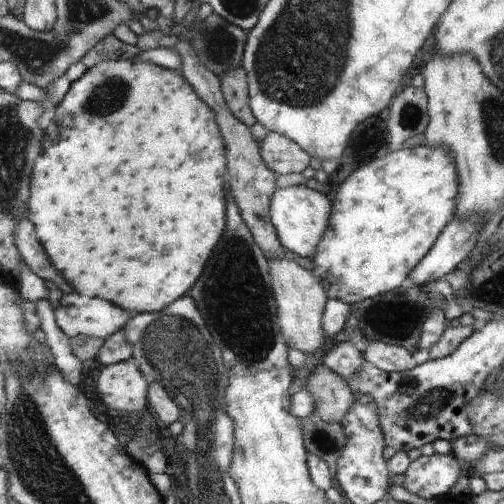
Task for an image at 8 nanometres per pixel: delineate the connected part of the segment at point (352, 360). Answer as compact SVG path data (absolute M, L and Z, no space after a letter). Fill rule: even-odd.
M341 341L322 357L322 362L344 380L348 380L362 368L365 358L353 344Z

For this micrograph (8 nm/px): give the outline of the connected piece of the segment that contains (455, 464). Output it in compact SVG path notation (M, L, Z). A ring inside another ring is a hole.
M454 455L420 456L410 463L404 473L402 485L410 494L422 498L437 498L450 492L451 487L461 476L463 467Z

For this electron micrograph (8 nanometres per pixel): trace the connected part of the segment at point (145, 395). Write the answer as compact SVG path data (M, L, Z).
M134 360L124 361L106 367L99 376L98 392L108 407L123 411L138 412L150 406L149 392L151 378L141 371L141 367Z

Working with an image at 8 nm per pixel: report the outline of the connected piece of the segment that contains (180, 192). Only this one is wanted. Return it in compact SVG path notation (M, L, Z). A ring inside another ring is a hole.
M108 59L98 63L72 84L56 109L55 119L46 129L43 154L39 156L35 166L36 184L31 190L32 216L29 218L36 225L40 240L44 242L43 245L57 269L61 270L78 293L106 299L135 314L163 311L196 286L228 228L229 158L227 141L221 131L217 112L200 96L182 72L164 68L152 61L137 59Z

